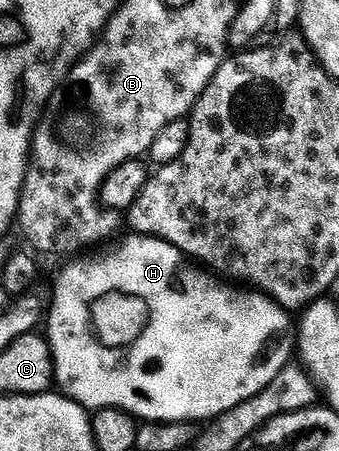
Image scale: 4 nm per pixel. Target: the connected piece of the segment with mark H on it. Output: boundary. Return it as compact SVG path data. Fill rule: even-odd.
M134 233L128 234L128 239L124 243L116 245L112 251L107 251L104 255L99 255L96 259L83 259L87 257L76 258L63 273L63 276L59 279L59 284L55 287L55 300L49 303L49 314L45 319L45 327L47 325L47 331L45 330L45 338L51 345L51 356L55 358L55 383L58 390L67 398L72 399L75 403L78 403L80 407L84 409L90 409L92 412L103 411L107 407L116 407L119 411L127 411L130 415L134 415L136 420L150 421L152 423L172 423L173 421L210 421L215 418L216 415L225 413L229 409L233 409L237 405L241 405L241 401L245 401L249 397L253 397L257 393L261 393L261 389L265 389L265 385L269 385L269 381L273 381L273 377L277 377L277 373L281 373L283 367L288 366L290 355L293 355L293 319L291 319L286 310L280 307L274 299L254 290L254 289L242 289L238 291L238 286L228 285L222 278L216 277L214 274L208 273L202 266L196 265L192 260L188 259L182 251L178 251L173 245L169 245L165 241L160 239L154 239L152 235L136 235Z

